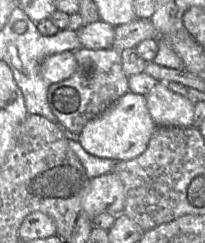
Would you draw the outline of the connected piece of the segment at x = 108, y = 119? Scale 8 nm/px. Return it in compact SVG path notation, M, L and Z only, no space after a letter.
M128 91L103 113L86 123L79 134L78 142L96 157L127 161L146 150L156 127L147 108L146 96Z

